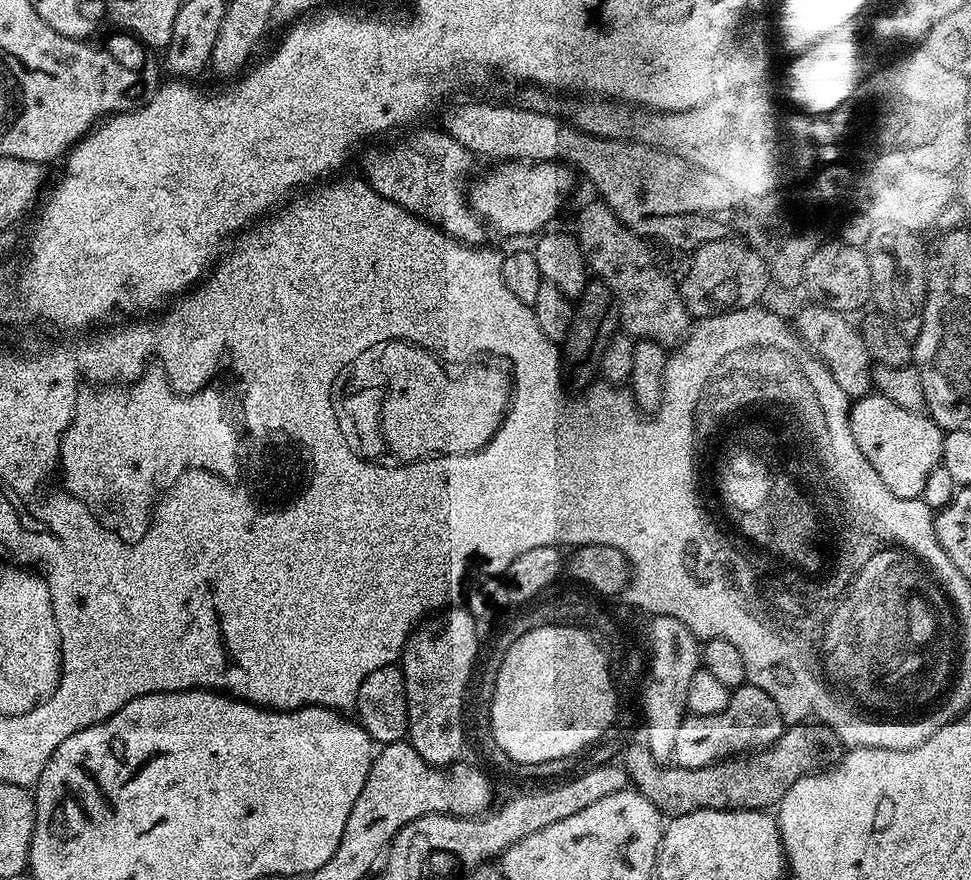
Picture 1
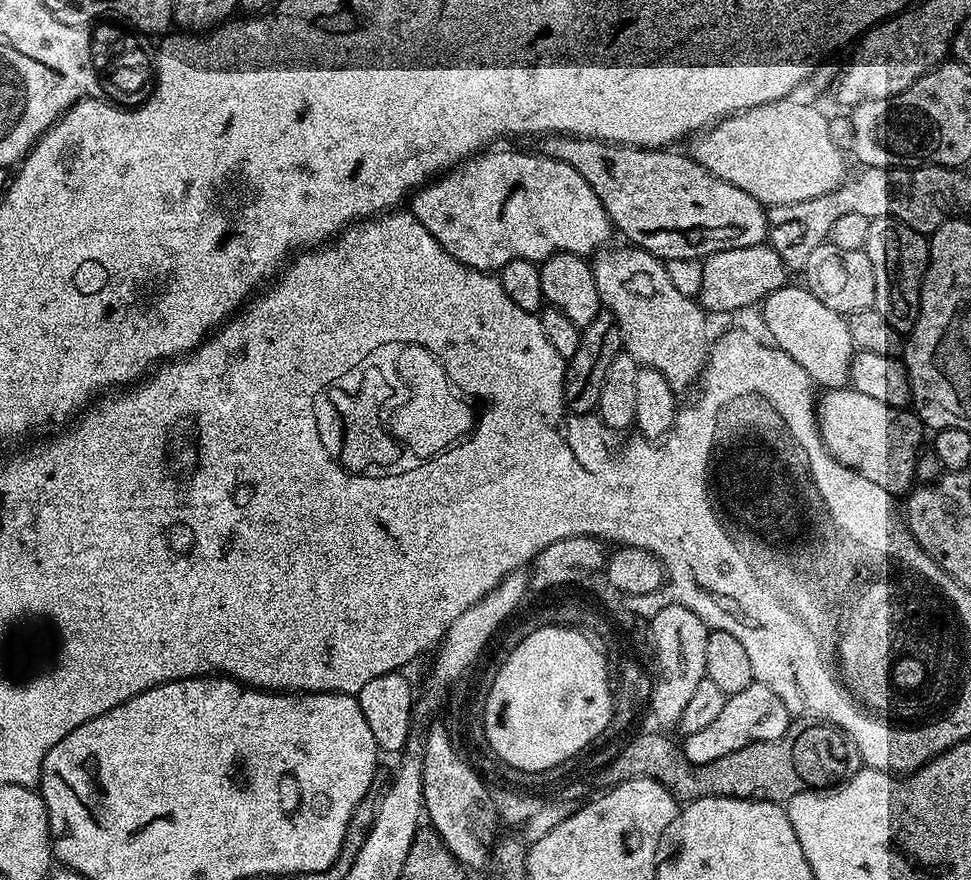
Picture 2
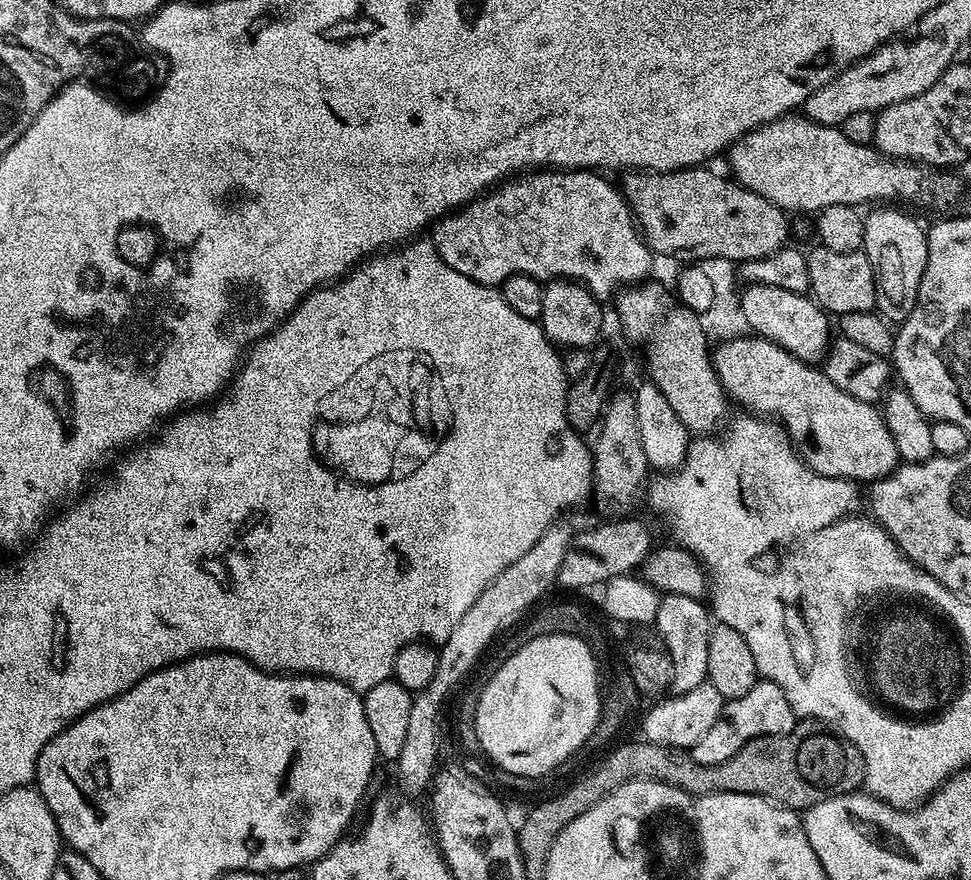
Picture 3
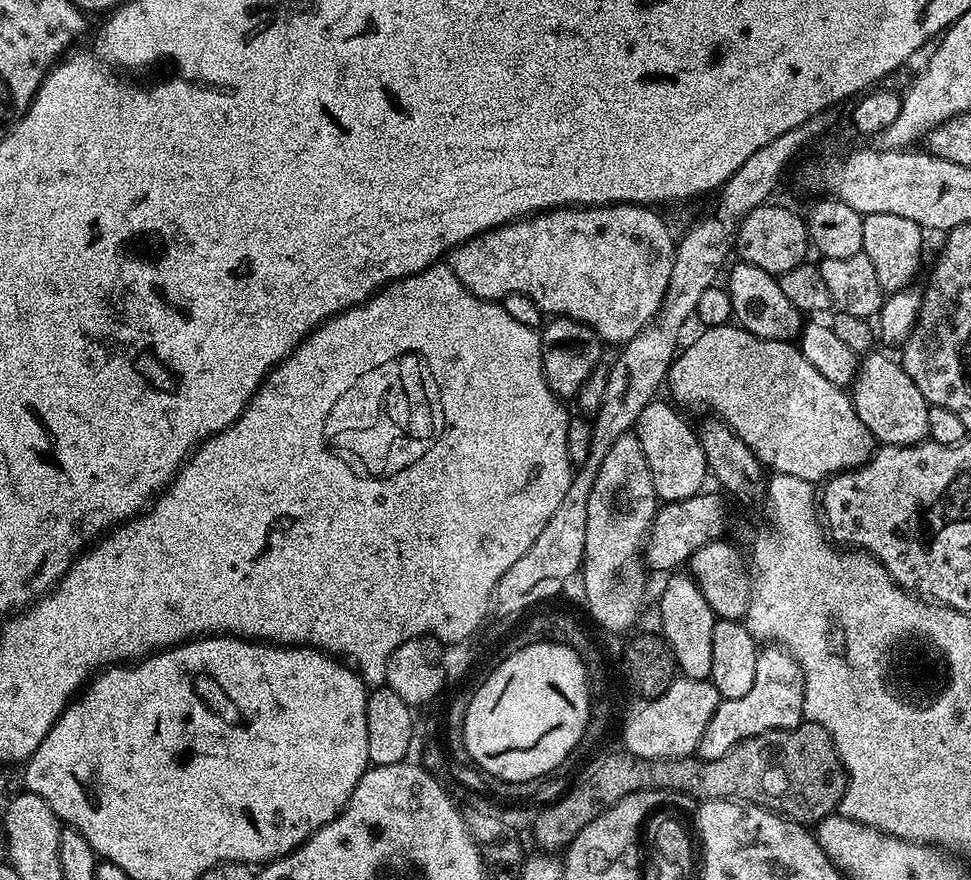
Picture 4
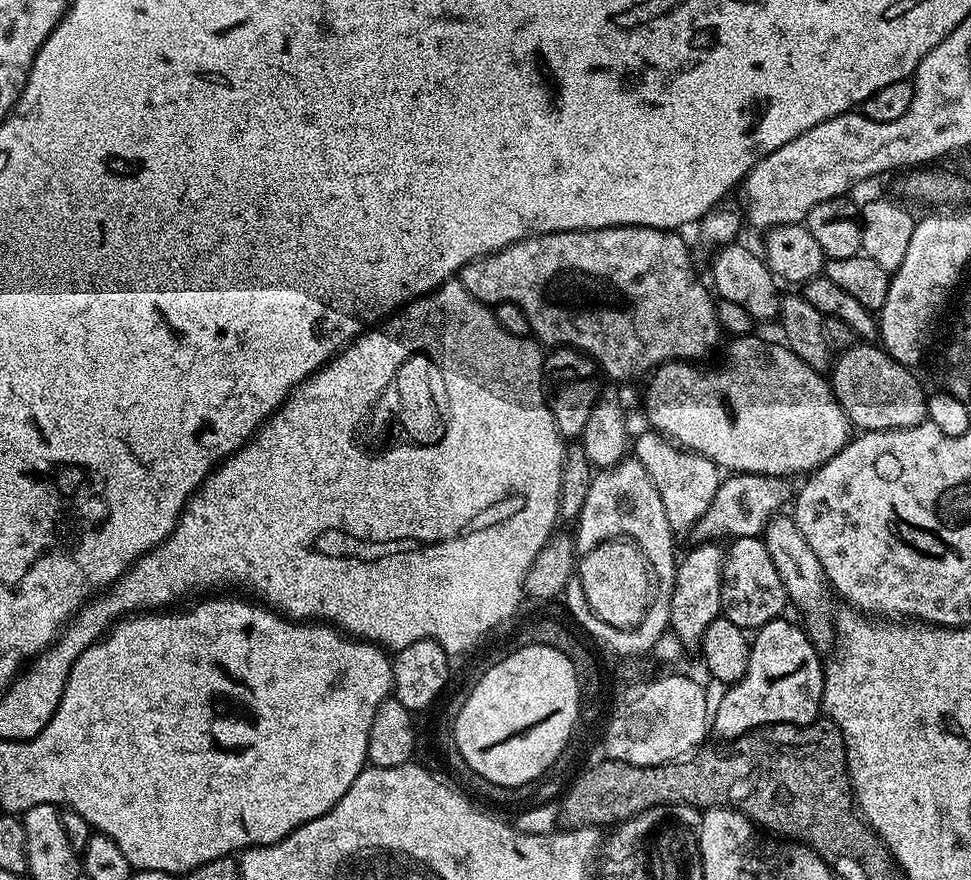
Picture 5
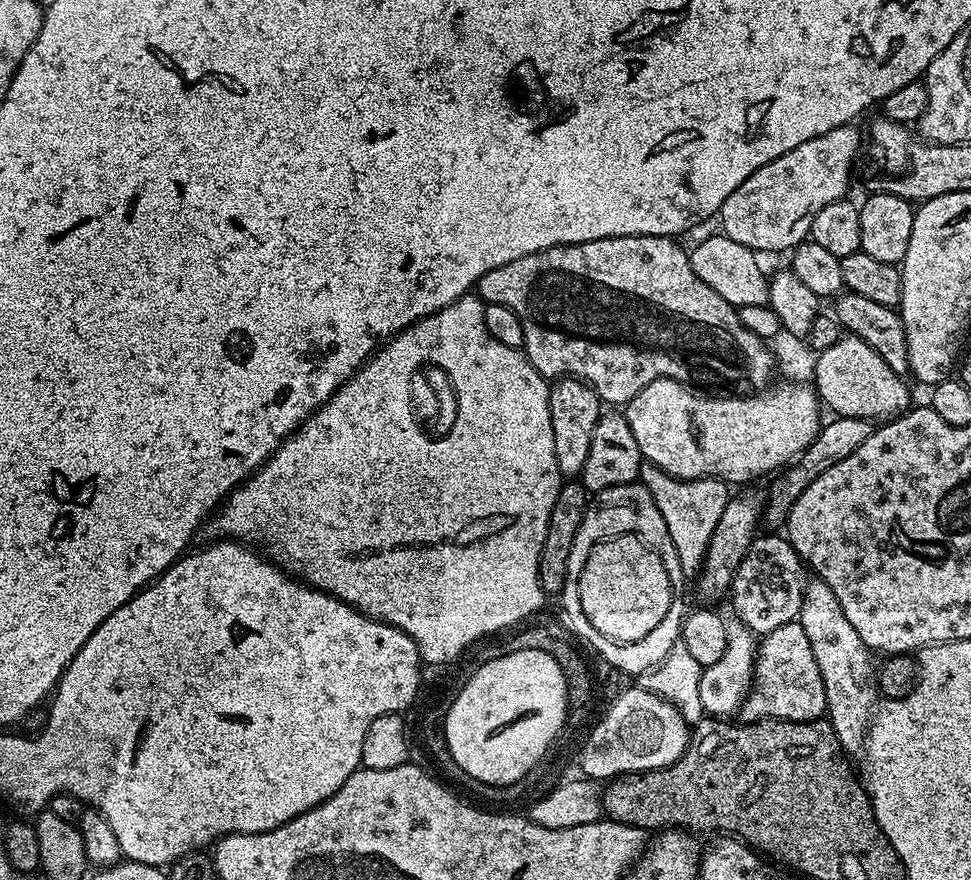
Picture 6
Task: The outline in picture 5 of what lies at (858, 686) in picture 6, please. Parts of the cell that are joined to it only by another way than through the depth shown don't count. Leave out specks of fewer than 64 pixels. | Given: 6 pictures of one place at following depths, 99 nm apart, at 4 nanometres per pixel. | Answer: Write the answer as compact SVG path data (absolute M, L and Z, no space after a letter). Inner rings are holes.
M784 519L771 520L764 527L762 539L766 550L770 550L770 558L774 561L774 570L778 570L778 578L782 578L788 595L788 604L800 611L799 619L802 621L804 631L808 633L817 649L824 650L827 644L829 647L830 637L834 632L834 611L832 612L834 593L822 570L822 562L818 562L814 550L806 546L806 538L802 538L795 519Z

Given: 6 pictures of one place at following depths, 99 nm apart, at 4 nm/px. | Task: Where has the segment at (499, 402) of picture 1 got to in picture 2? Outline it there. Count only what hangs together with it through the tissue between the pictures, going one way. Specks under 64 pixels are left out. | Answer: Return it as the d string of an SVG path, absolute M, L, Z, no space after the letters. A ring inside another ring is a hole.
M416 349L405 352L399 363L405 379L411 381L412 400L411 404L400 411L399 416L396 416L396 432L399 432L400 437L408 441L416 452L439 451L444 445L451 443L456 436L467 431L471 423L471 411L467 405L463 405L457 397L450 393L447 384L444 384L440 369L432 365L428 355L424 352L416 351Z

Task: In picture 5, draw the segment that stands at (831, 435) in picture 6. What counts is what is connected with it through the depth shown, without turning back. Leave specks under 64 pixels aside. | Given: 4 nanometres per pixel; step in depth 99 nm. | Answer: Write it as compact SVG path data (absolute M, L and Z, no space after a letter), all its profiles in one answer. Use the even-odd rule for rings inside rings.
M742 472L739 474L728 474L723 477L718 486L718 490L714 494L714 502L710 502L710 510L706 510L706 514L702 514L702 518L696 523L694 535L700 542L720 542L723 536L727 538L735 538L738 536L760 536L764 531L764 527L771 520L777 519L781 515L780 512L784 507L791 505L794 500L794 484L793 481L786 476L759 476L753 472Z

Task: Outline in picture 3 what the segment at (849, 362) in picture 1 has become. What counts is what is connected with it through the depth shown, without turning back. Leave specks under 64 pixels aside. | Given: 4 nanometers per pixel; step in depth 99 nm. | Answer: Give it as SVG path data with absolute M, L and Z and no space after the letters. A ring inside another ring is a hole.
M750 284L739 293L739 298L746 322L755 335L782 346L782 350L794 354L794 358L806 361L809 366L819 365L823 361L830 343L830 316L811 295L791 292L778 286Z

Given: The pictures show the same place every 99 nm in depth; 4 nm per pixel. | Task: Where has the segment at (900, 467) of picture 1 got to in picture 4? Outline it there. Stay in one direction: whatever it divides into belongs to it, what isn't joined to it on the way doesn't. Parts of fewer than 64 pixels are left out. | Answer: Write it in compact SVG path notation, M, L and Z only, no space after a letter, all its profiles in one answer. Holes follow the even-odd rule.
M729 322L722 326L714 326L713 328L704 328L701 333L701 336L693 344L686 345L687 343L685 343L683 345L682 351L675 357L675 360L673 360L672 365L669 367L666 388L672 391L673 398L671 397L671 399L677 405L684 402L701 400L706 407L713 408L720 415L717 417L727 424L732 431L736 432L738 438L746 444L752 454L760 459L763 467L771 470L773 473L781 472L782 474L790 474L794 478L824 482L838 475L839 472L851 472L854 468L860 468L871 458L874 451L874 439L870 430L862 424L861 418L858 418L855 406L852 404L851 395L845 389L834 386L834 382L826 382L826 378L822 378L822 374L818 374L818 370L814 370L814 366L810 366L810 362L806 362L806 358L802 358L799 347L795 343L787 340L758 338L758 334L750 334L735 322Z

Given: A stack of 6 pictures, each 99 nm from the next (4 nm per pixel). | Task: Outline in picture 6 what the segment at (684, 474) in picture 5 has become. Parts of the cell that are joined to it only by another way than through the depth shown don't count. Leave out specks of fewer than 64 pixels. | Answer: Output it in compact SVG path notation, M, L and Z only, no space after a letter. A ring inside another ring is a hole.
M647 462L641 463L639 483L650 490L654 506L658 506L666 521L666 530L670 530L670 542L674 542L674 550L678 554L685 577L695 577L704 566L704 555L710 546L710 534L714 534L714 526L718 526L718 518L722 518L722 510L726 510L728 505L729 485L711 478L676 480L658 466Z

